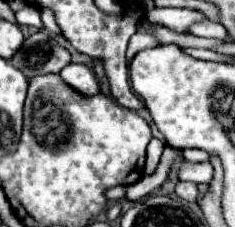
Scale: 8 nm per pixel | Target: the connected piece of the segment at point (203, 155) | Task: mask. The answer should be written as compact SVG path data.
M184 149L182 151L184 159L190 163L200 163L200 161L210 161L210 153L202 151L202 149Z

